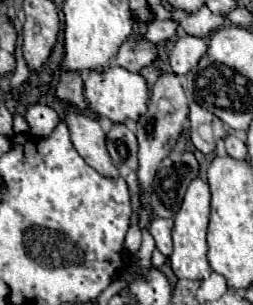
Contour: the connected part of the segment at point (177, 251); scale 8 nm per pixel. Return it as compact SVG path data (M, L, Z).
M195 178L185 194L183 206L175 216L175 228L173 228L173 254L169 256L171 268L177 278L187 278L187 280L205 280L213 272L209 262L207 262L207 232L209 224L209 186L201 178Z

